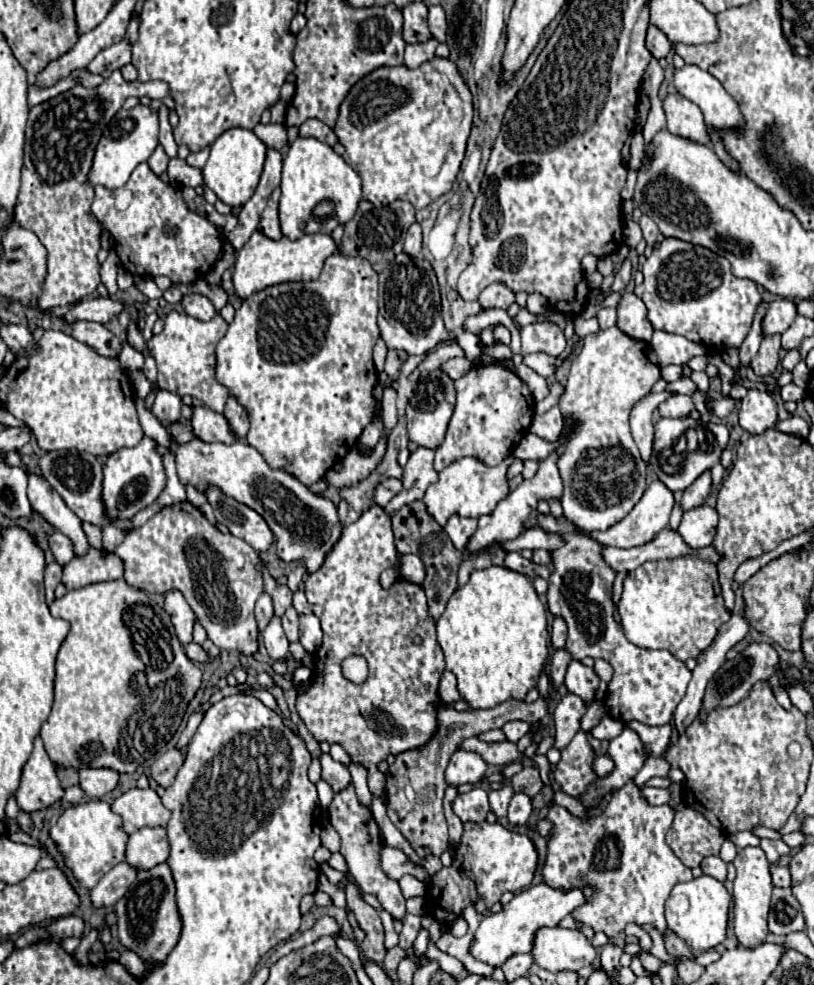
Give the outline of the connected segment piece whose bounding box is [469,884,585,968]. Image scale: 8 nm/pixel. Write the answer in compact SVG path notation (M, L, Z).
M537 884L531 886L527 890L521 890L519 894L515 894L515 898L503 906L501 912L491 914L491 916L483 916L471 946L469 946L469 954L475 960L481 960L493 968L503 966L503 962L515 954L523 954L529 952L533 946L533 934L541 928L541 926L557 926L561 918L565 918L567 914L571 914L577 906L581 906L585 902L585 896L581 890L553 890L551 886L545 884Z

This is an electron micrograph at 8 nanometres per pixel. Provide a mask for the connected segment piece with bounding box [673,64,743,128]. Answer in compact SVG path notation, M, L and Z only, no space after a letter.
M685 64L673 72L673 84L679 94L697 104L705 116L707 126L741 128L743 118L737 102L725 92L721 82L699 66Z

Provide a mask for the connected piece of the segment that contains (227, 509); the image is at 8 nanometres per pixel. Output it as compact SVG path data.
M207 490L207 500L215 510L217 522L225 524L233 536L251 544L259 554L271 548L275 536L253 508L243 506L233 498L225 498L221 490Z

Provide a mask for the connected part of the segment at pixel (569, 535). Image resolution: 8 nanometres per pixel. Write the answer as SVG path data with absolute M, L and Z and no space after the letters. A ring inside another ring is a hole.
M551 514L537 516L537 524L547 532L561 534L567 542L563 548L551 552L553 574L547 590L549 612L563 618L569 628L565 650L577 660L591 656L603 658L613 666L613 678L605 696L605 708L611 718L639 720L649 726L669 724L677 702L681 702L687 684L691 682L691 670L667 650L639 648L625 638L623 628L613 620L615 604L611 602L611 586L615 574L605 566L605 562L601 562L603 546L599 542L577 532L577 528L571 522L565 522L565 518L557 520Z

